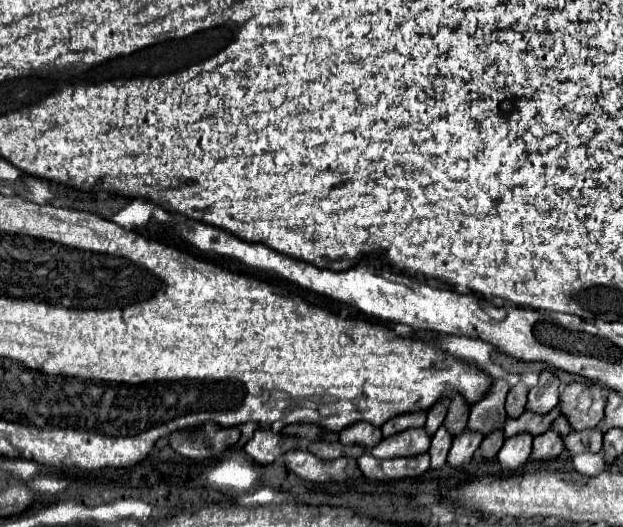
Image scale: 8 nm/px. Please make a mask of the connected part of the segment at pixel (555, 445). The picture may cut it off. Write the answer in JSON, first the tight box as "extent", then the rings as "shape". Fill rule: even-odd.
{"extent":[531,429,563,461],"shape":[[[549,429],[543,435],[537,435],[533,439],[533,451],[531,451],[531,459],[533,461],[549,461],[549,459],[557,459],[563,451],[563,441],[561,437]]]}

